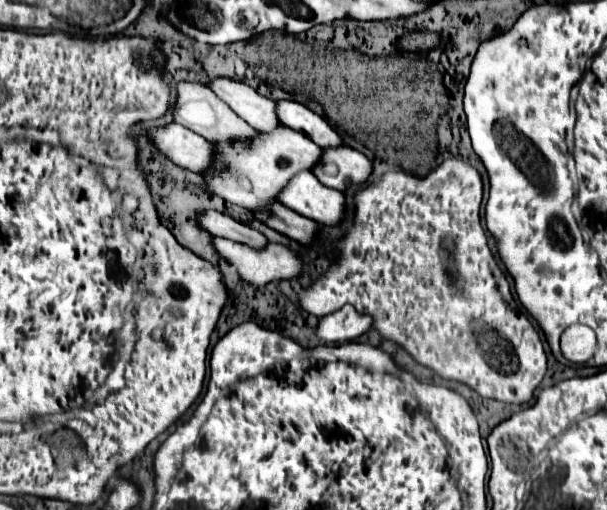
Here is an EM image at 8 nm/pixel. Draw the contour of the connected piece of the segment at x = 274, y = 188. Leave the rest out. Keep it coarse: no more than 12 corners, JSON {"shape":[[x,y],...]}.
{"shape":[[293,129],[253,145],[213,143],[225,167],[205,187],[249,211],[267,211],[281,189],[321,161]]}

